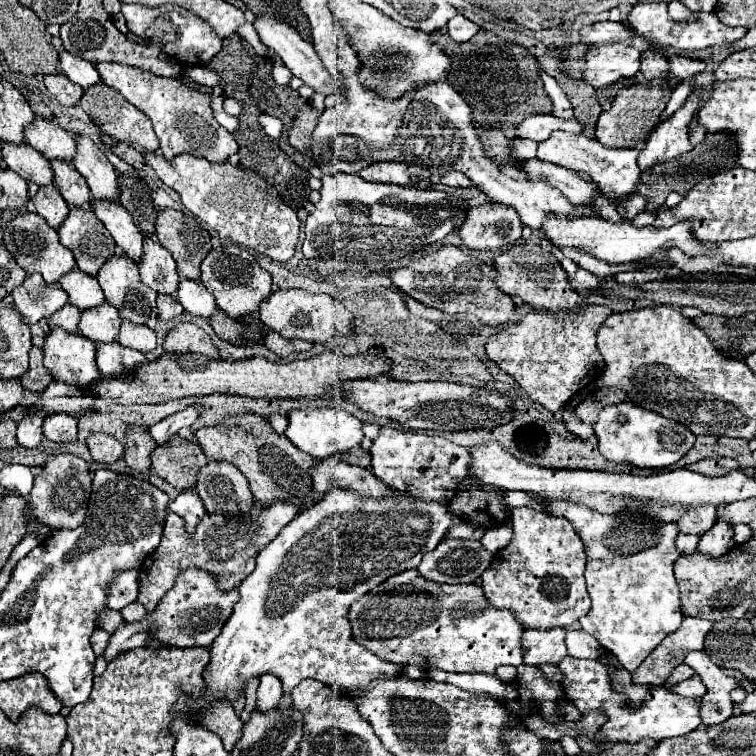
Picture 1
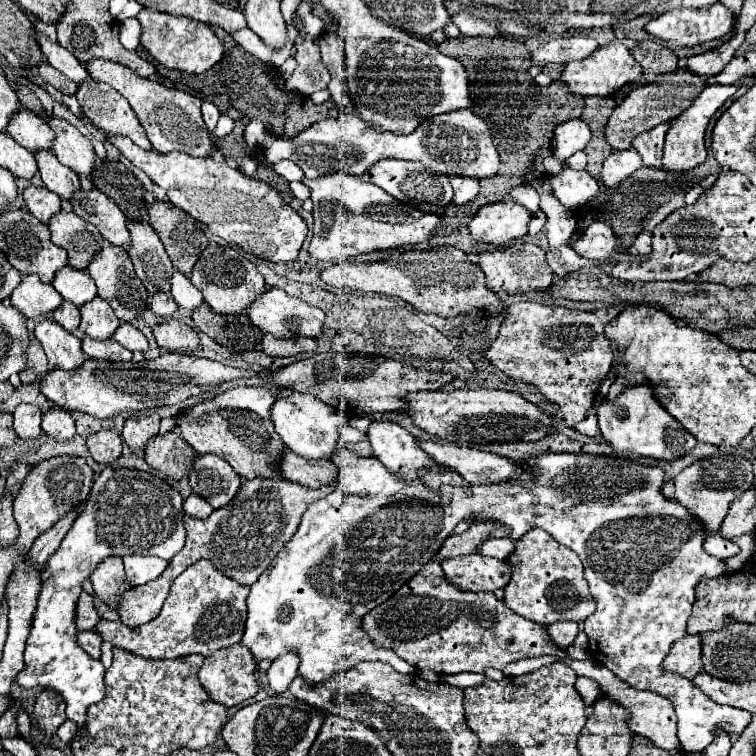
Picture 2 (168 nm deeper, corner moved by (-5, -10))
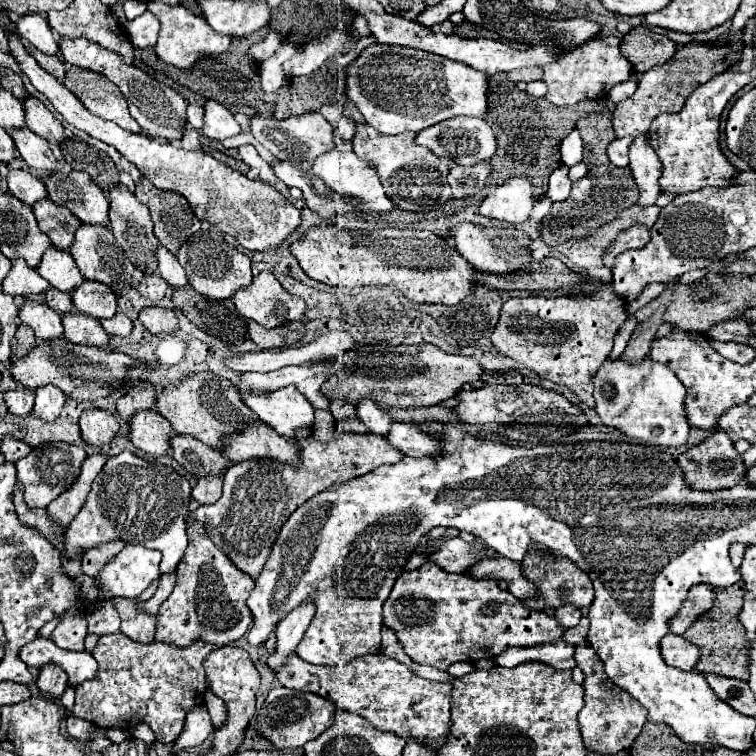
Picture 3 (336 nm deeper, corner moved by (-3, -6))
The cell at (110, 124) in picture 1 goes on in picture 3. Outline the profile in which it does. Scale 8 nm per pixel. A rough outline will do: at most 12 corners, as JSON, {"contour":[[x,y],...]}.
{"contour":[[66,66],[64,86],[96,116],[142,132],[106,76]]}

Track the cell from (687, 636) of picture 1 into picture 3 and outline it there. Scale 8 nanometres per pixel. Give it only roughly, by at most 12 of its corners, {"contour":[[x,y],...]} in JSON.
{"contour":[[678,634],[664,636],[666,664],[694,670],[700,648]]}

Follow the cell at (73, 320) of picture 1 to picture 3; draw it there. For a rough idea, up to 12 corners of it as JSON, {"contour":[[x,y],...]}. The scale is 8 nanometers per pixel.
{"contour":[[56,288],[46,290],[48,306],[60,316],[74,312],[72,296]]}

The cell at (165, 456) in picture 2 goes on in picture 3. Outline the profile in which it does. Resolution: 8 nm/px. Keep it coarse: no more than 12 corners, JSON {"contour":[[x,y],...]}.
{"contour":[[154,410],[130,420],[132,444],[154,458],[172,452],[172,424]]}

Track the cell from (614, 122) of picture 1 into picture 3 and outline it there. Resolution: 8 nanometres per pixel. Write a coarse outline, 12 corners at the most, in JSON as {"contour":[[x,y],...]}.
{"contour":[[688,44],[642,74],[614,110],[616,138],[680,112],[696,86],[724,70],[722,48]]}

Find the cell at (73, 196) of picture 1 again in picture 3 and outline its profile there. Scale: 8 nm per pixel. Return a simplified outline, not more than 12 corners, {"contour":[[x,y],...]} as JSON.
{"contour":[[28,128],[12,130],[20,156],[30,168],[56,172],[48,142]]}

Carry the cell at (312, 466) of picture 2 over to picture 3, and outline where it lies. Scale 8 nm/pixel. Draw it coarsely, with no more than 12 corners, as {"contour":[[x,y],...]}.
{"contour":[[266,424],[224,440],[230,462],[272,458],[300,464],[292,440]]}

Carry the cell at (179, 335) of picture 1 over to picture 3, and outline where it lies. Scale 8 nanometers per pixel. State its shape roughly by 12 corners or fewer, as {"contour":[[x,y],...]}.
{"contour":[[144,308],[140,322],[152,334],[178,330],[170,308]]}

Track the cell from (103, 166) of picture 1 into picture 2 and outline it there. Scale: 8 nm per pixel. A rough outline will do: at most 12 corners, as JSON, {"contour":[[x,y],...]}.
{"contour":[[52,116],[52,154],[78,174],[94,170],[94,148],[70,122]]}

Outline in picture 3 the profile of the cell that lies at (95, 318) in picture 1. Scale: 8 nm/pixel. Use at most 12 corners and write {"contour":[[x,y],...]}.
{"contour":[[84,280],[72,292],[74,308],[96,320],[116,314],[116,296]]}

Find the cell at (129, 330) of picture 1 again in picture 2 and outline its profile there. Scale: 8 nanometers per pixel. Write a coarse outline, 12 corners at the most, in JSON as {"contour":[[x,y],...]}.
{"contour":[[122,322],[112,338],[132,352],[148,350],[146,336]]}

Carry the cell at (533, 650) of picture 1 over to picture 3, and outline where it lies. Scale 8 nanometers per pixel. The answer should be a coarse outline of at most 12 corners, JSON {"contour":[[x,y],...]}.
{"contour":[[576,606],[554,610],[554,618],[568,630],[580,622]]}

